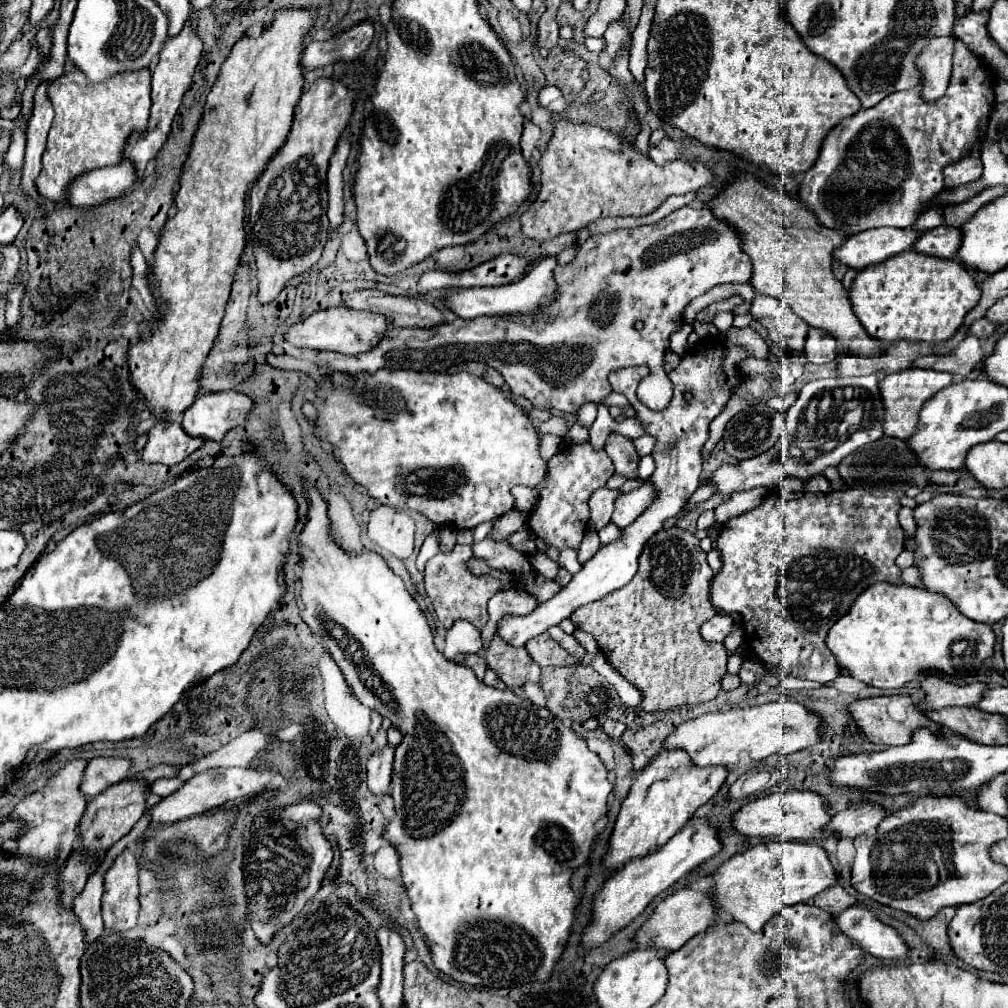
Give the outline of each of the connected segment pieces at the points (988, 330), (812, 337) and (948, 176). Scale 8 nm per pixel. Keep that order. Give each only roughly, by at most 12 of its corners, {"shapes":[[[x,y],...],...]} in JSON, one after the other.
{"shapes":[[[987,318],[971,324],[971,334],[989,338],[995,332],[995,324]],[[809,330],[805,356],[811,364],[837,358],[837,340]],[[975,156],[945,168],[947,188],[977,180],[983,172]]]}

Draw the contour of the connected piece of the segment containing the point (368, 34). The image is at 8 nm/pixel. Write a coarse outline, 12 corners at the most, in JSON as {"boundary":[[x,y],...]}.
{"boundary":[[363,20],[329,40],[311,40],[303,68],[353,62],[375,34]]}

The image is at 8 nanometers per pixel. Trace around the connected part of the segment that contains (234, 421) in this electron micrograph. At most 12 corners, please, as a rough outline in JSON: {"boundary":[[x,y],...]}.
{"boundary":[[235,390],[197,396],[183,412],[191,436],[221,440],[255,402]]}

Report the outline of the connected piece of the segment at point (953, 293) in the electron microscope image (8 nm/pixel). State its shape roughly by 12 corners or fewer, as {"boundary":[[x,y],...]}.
{"boundary":[[907,250],[855,276],[879,340],[943,342],[981,290],[961,262]]}

